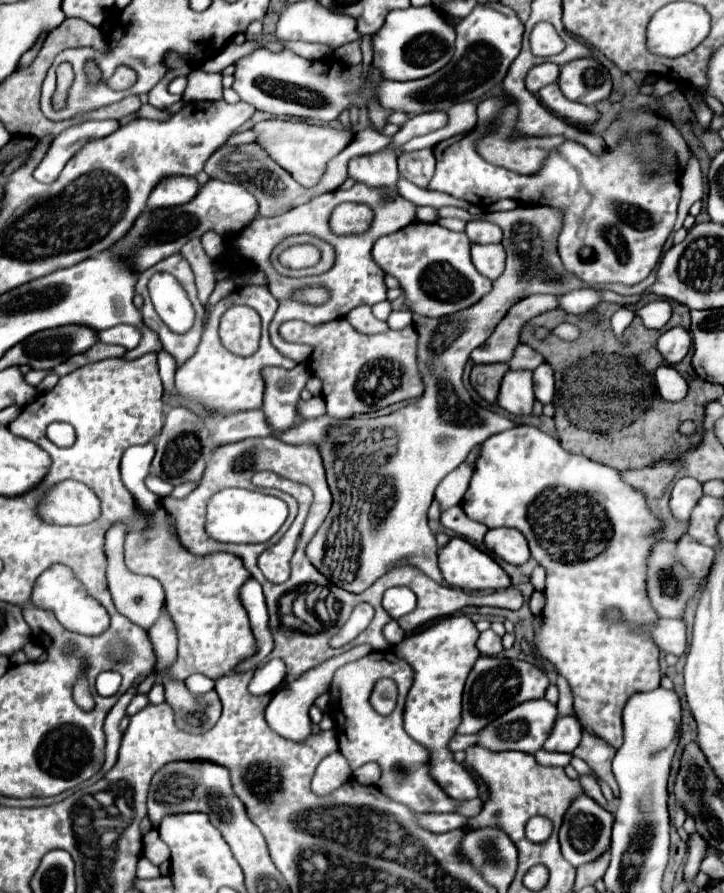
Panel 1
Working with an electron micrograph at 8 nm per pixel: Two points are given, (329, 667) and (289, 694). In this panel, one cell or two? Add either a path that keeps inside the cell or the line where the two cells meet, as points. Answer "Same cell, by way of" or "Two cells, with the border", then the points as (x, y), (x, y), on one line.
Same cell, by way of (309, 686)

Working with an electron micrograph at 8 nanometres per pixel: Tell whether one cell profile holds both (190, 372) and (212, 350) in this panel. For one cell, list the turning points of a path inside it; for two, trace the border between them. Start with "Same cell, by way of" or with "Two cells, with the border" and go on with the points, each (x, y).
Same cell, by way of (205, 367)

